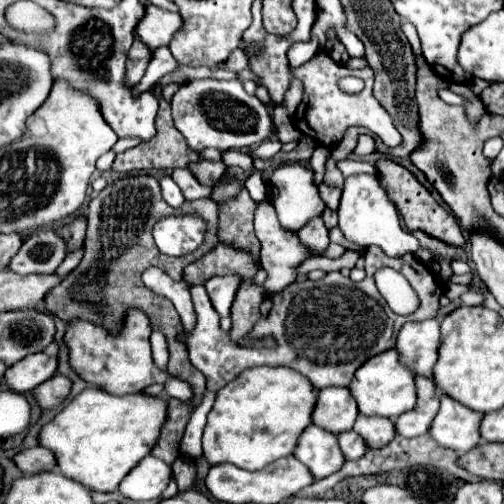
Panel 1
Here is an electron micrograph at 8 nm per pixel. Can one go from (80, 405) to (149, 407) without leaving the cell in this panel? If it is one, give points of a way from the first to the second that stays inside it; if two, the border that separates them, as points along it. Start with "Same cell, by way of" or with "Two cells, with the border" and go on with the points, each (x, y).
Same cell, by way of (82, 413), (119, 417)

